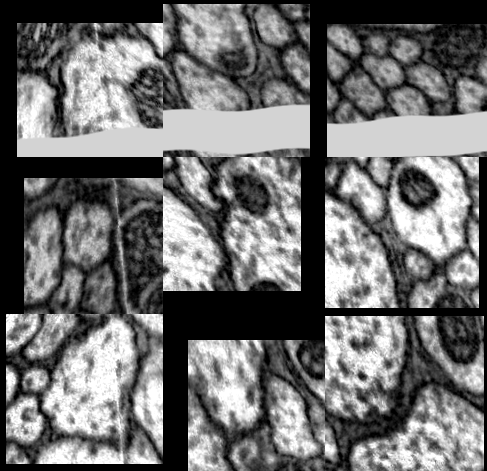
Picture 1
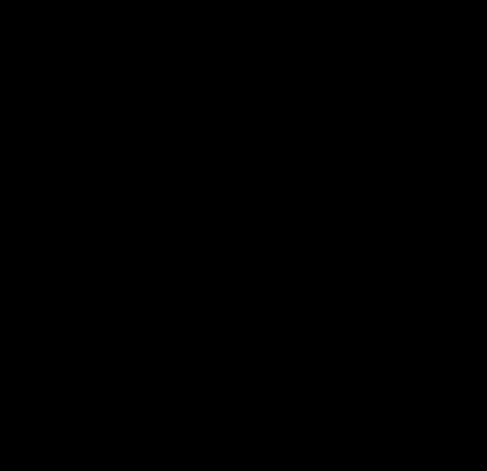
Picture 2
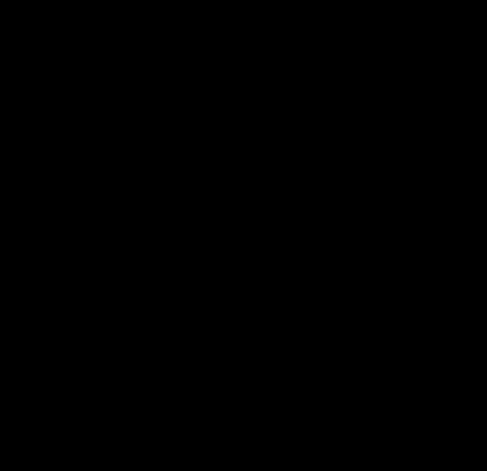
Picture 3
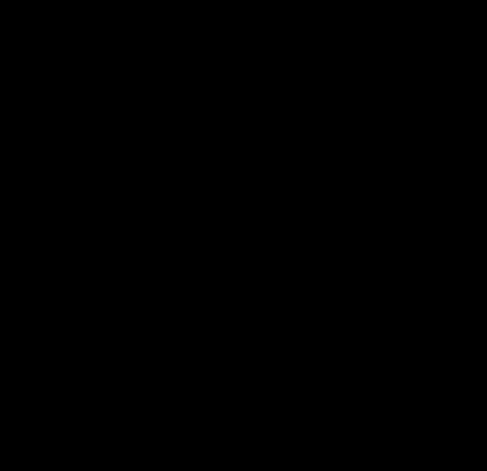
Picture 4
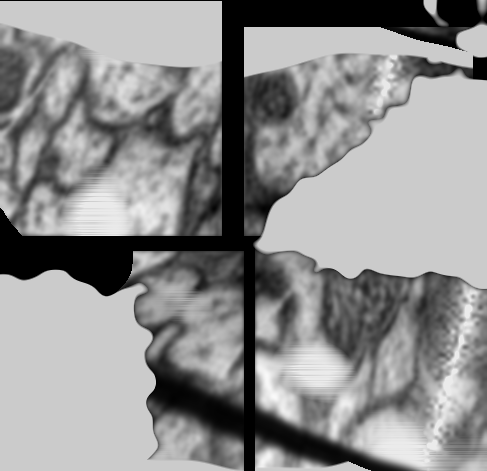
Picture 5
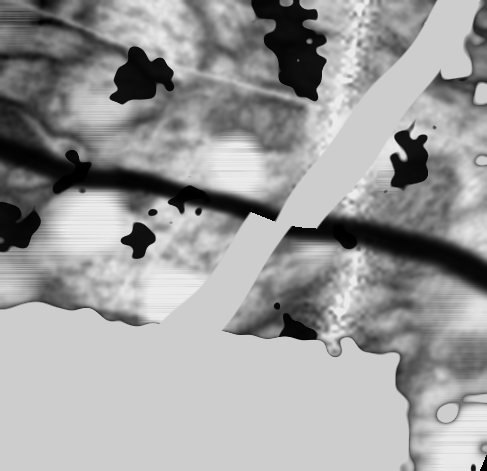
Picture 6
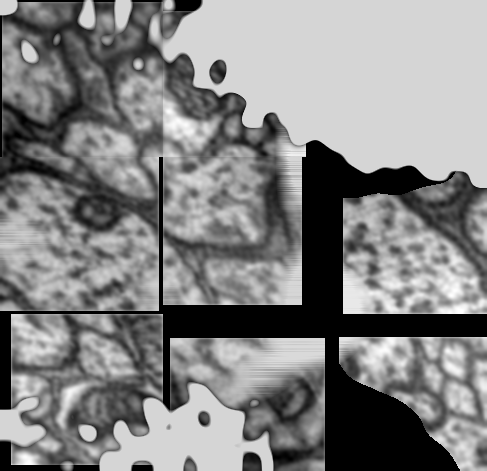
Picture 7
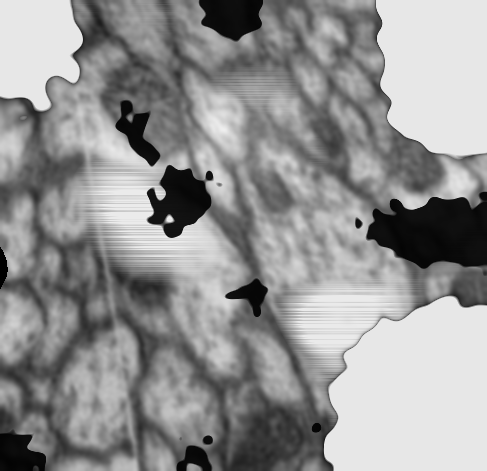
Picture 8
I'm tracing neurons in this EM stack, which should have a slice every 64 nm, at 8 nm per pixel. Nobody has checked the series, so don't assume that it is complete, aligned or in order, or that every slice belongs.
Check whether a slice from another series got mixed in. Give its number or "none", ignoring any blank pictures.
none

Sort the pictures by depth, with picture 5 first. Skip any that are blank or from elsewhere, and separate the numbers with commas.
5, 7, 6, 8, 1

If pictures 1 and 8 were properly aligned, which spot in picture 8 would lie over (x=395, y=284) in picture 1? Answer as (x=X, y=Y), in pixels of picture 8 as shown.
(x=411, y=275)

